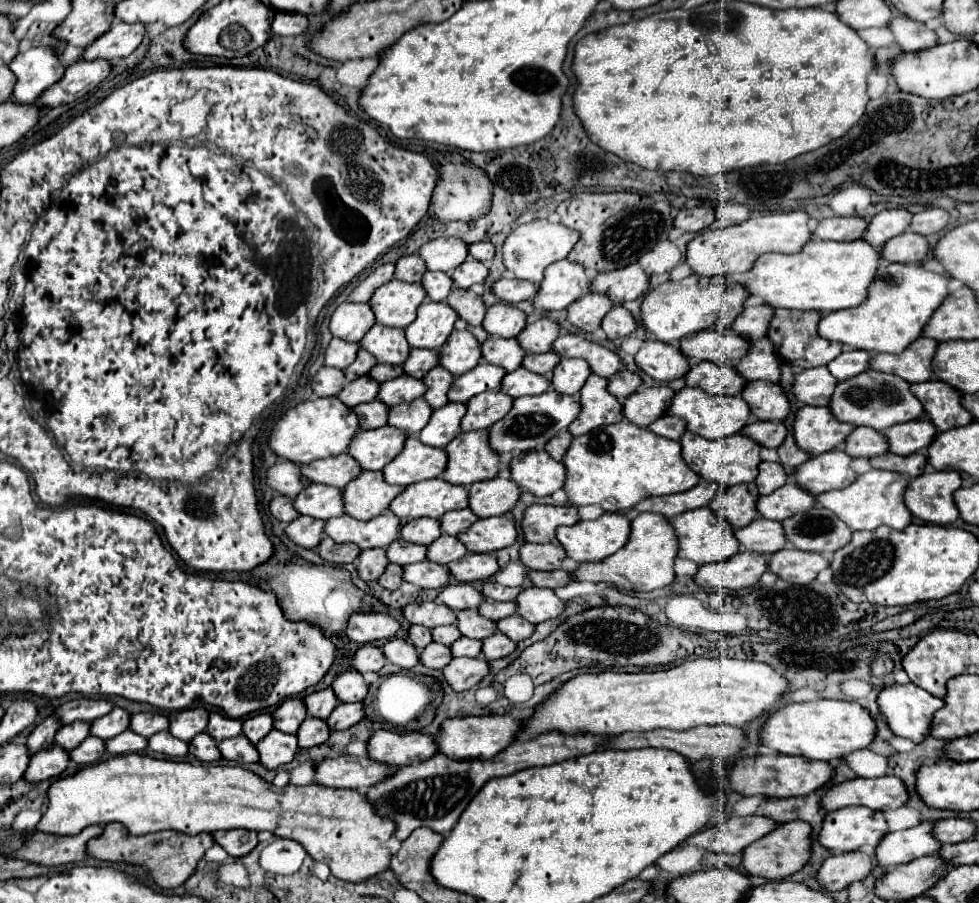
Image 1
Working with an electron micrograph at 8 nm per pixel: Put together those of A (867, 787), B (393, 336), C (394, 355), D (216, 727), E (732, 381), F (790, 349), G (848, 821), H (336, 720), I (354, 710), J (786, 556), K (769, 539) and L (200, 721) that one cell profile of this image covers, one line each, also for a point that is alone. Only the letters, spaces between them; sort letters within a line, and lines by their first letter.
A
B C
D
E
F
G
H I
J
K
L

